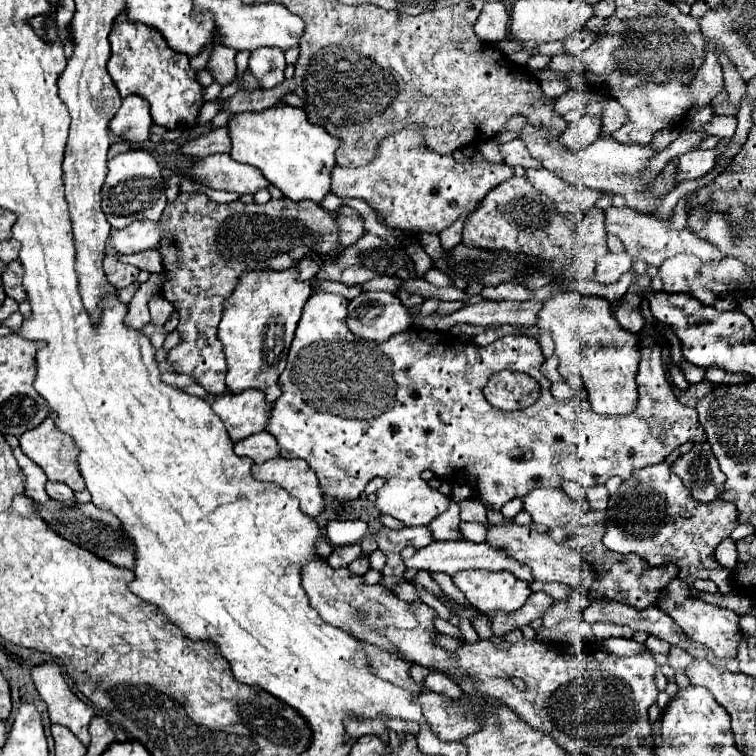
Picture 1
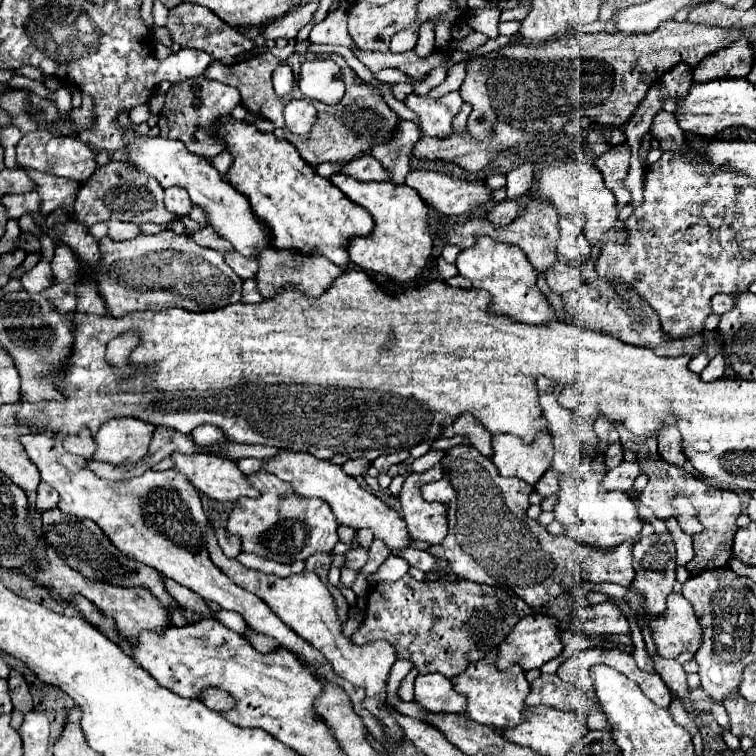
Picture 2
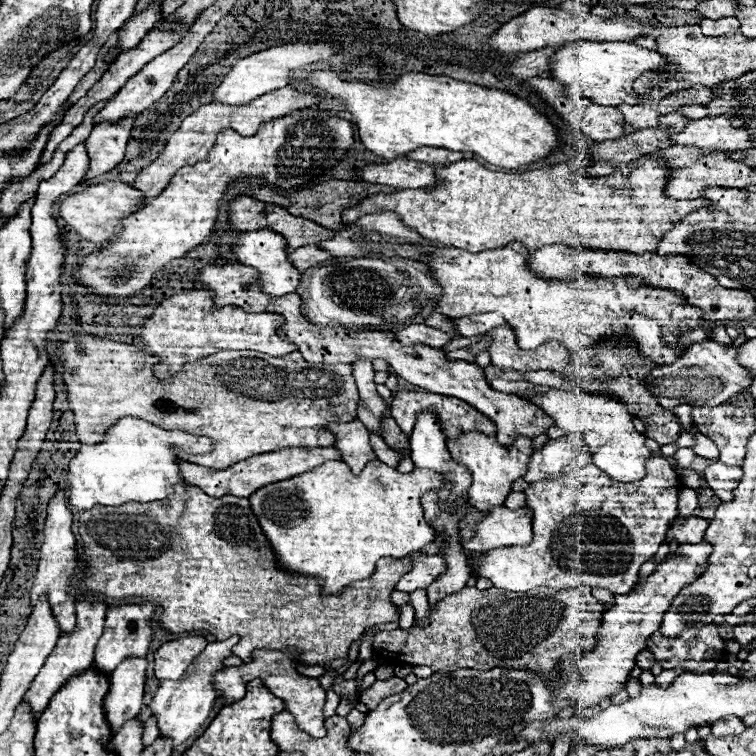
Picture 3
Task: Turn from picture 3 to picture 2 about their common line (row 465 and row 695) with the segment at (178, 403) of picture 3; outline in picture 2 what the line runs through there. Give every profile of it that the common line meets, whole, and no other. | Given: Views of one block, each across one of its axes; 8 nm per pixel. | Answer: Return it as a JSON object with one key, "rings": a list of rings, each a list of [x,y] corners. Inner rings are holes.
{"rings":[[[206,688],[202,692],[204,692],[204,694],[200,694],[202,702],[208,704],[216,712],[228,712],[228,710],[232,710],[236,706],[236,700],[228,692],[224,692],[220,688]]]}

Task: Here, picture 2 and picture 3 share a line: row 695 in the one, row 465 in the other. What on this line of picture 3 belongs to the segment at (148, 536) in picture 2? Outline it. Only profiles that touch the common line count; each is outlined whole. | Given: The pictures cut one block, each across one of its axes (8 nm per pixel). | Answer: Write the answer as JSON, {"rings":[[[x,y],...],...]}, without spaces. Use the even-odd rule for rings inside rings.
{"rings":[[[352,420],[348,424],[328,424],[328,432],[336,436],[334,448],[340,450],[340,460],[350,466],[352,474],[360,474],[368,458],[376,458],[372,446],[368,444],[368,430],[360,424],[360,420]]]}

